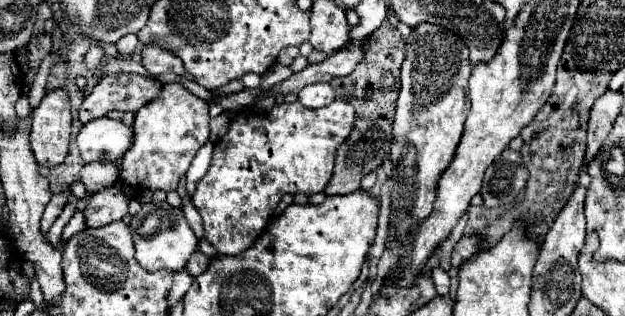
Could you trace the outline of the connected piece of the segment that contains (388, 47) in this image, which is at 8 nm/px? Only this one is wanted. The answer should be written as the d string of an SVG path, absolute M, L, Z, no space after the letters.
M386 20L372 36L370 42L366 44L366 54L362 58L362 62L356 66L356 70L344 78L336 78L334 82L330 82L330 86L336 90L336 98L338 100L346 100L354 106L356 110L356 124L354 130L350 134L350 138L346 138L346 142L342 142L342 146L338 148L336 154L336 166L334 166L334 176L330 180L330 184L326 186L324 194L332 196L332 194L350 194L354 190L360 188L360 180L364 174L376 170L382 164L382 156L390 154L390 144L392 144L392 120L394 120L394 108L396 108L396 98L398 98L398 90L400 90L400 66L404 62L404 54L406 54L406 46L400 38L400 32L396 28L390 26L390 22Z

